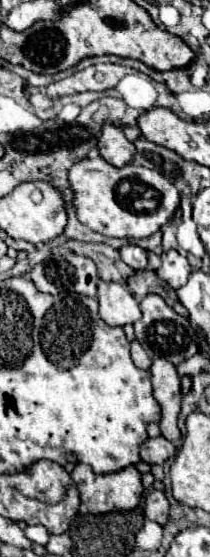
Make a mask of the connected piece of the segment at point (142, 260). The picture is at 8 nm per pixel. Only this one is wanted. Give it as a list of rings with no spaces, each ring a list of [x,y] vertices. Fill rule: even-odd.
[[[124,245],[120,249],[120,255],[122,255],[122,261],[134,269],[146,269],[148,265],[148,251],[144,251],[138,245]]]

